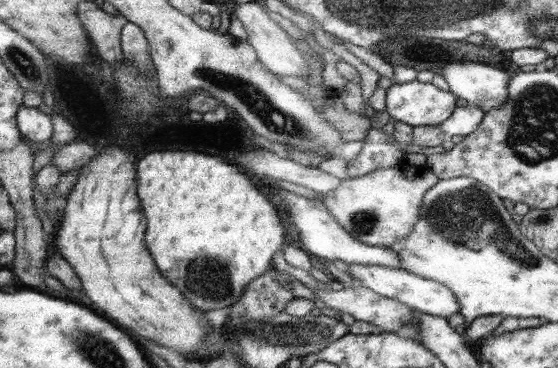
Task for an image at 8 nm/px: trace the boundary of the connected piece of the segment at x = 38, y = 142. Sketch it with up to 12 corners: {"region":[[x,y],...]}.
{"region":[[23,104],[18,121],[23,137],[42,146],[52,136],[50,115]]}

